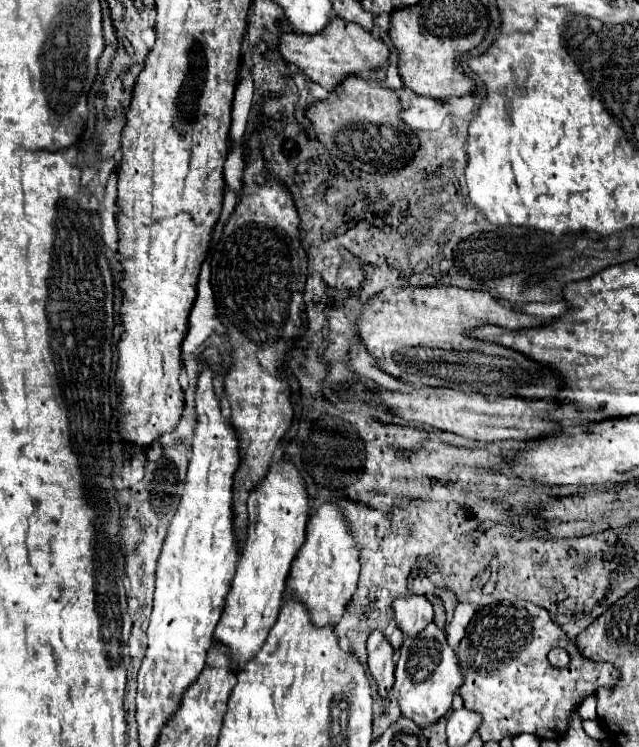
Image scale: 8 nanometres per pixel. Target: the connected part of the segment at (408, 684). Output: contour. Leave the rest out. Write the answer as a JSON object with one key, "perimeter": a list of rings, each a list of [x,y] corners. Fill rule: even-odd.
{"perimeter":[[[429,623],[429,627],[417,637],[405,637],[403,647],[399,649],[395,685],[391,689],[391,695],[395,697],[401,715],[415,721],[415,725],[423,729],[437,723],[451,709],[451,701],[461,687],[461,679],[461,667],[455,651],[451,651],[447,645],[445,631],[435,623]]]}

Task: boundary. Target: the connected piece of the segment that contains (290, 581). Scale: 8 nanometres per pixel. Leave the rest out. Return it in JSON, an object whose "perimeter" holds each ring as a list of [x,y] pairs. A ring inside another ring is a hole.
{"perimeter":[[[323,503],[307,523],[307,537],[299,549],[291,573],[287,577],[287,593],[301,601],[309,611],[315,627],[337,625],[345,613],[349,599],[357,589],[359,577],[359,551],[347,529],[347,519],[337,503]]]}

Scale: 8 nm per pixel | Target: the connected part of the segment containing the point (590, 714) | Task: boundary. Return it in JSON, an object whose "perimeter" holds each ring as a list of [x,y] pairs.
{"perimeter":[[[595,695],[587,697],[579,707],[577,707],[577,715],[585,721],[585,719],[597,719],[595,715]]]}

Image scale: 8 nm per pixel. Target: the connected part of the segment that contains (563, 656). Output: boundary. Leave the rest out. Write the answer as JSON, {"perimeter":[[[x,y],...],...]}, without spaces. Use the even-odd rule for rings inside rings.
{"perimeter":[[[551,649],[549,651],[549,663],[553,667],[565,667],[565,663],[569,663],[569,655],[563,649]]]}

